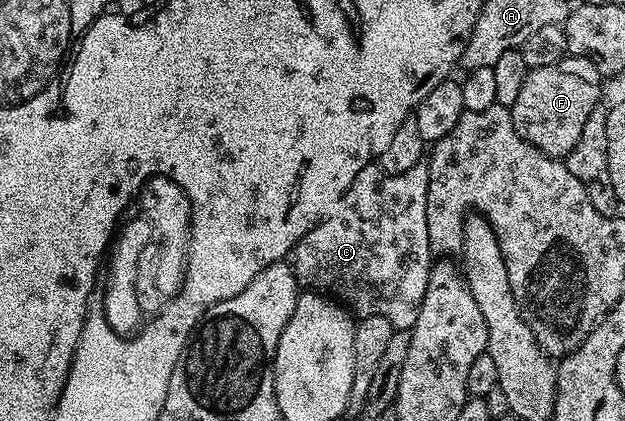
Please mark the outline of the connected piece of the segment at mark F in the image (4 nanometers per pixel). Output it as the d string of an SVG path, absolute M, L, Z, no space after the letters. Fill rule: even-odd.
M571 57L565 65L530 68L517 101L513 101L510 107L517 133L529 141L529 145L541 149L541 153L554 159L563 159L581 138L581 129L585 129L589 113L600 106L599 82L599 70L588 59Z

